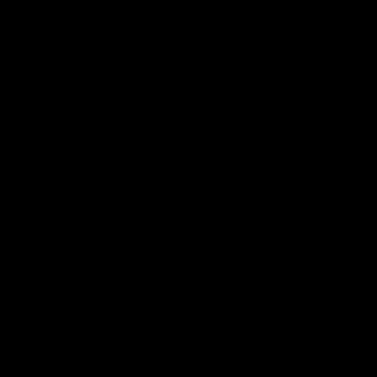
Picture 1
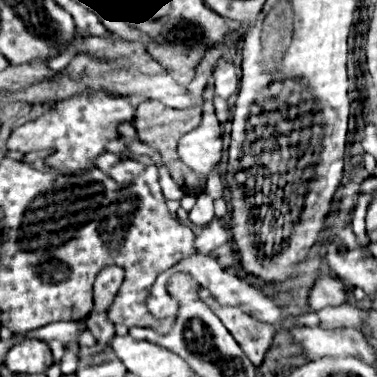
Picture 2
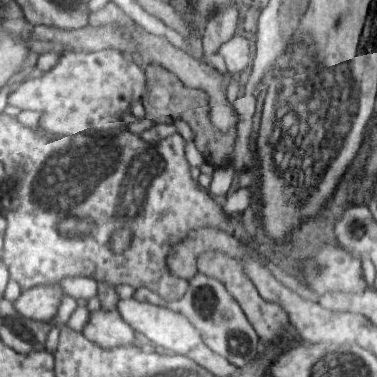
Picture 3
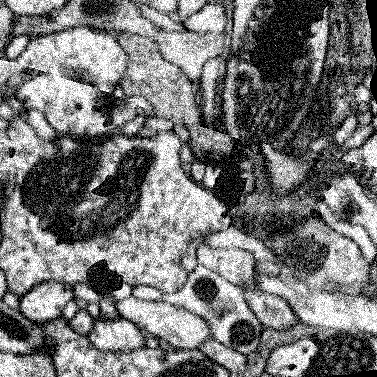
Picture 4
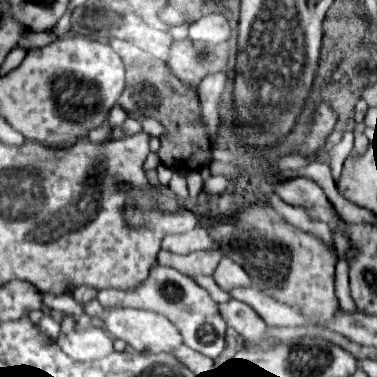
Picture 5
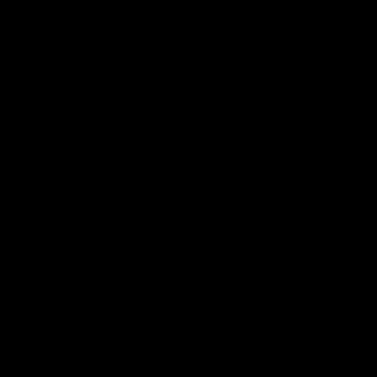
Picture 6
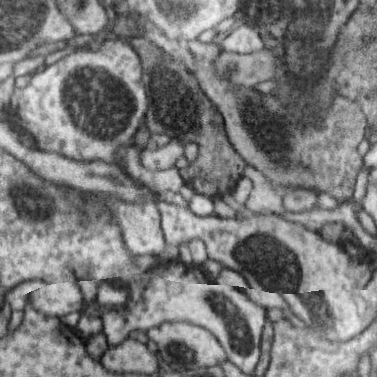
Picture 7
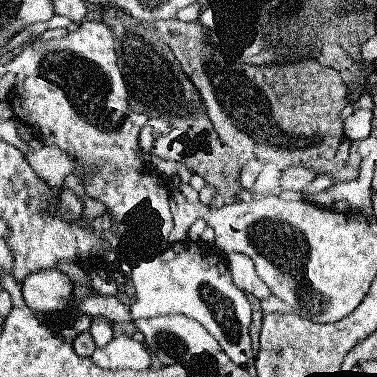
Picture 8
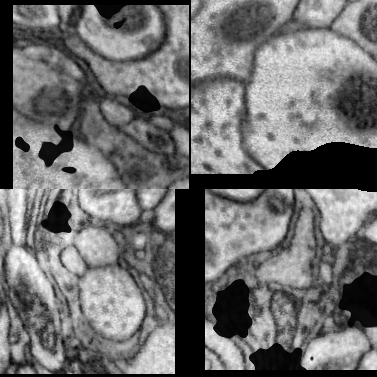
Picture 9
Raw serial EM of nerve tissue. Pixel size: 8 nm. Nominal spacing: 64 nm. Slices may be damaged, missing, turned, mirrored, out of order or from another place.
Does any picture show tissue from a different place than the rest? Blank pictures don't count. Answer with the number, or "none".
9

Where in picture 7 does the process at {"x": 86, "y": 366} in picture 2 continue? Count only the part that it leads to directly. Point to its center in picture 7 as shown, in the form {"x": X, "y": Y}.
{"x": 131, "y": 358}

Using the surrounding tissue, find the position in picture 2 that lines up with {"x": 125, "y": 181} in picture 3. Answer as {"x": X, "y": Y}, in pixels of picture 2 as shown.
{"x": 106, "y": 224}

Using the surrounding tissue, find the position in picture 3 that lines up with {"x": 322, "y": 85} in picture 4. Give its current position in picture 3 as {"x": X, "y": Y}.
{"x": 368, "y": 115}

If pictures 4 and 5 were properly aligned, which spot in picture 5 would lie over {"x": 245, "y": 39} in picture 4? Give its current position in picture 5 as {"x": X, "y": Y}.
{"x": 243, "y": 53}

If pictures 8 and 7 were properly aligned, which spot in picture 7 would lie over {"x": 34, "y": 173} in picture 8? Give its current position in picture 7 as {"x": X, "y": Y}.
{"x": 28, "y": 181}

